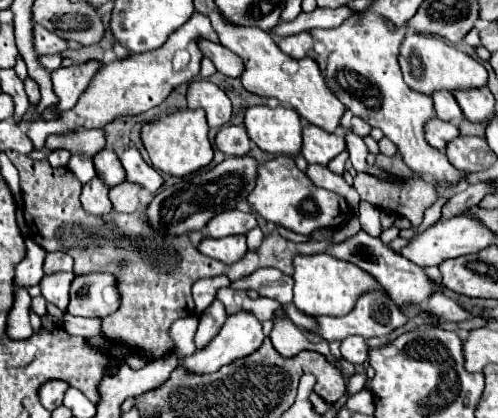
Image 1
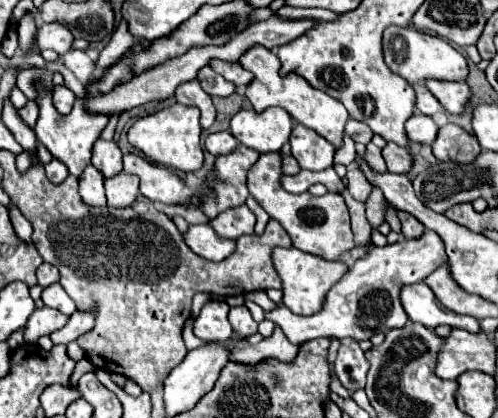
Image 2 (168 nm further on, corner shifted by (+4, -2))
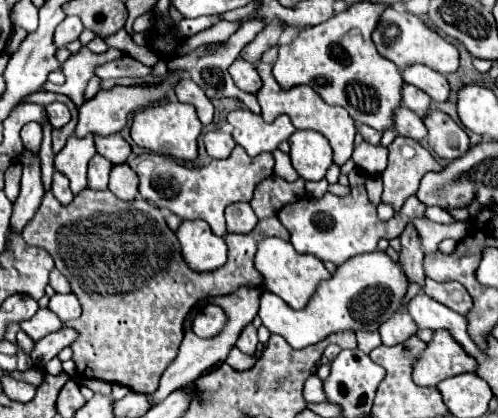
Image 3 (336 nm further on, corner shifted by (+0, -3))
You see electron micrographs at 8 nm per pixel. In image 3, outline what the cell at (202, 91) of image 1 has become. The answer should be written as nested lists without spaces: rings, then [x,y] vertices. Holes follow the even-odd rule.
[[[184,76],[174,90],[176,90],[176,98],[178,98],[180,102],[192,104],[192,106],[196,108],[198,118],[200,118],[200,122],[202,122],[204,126],[212,122],[214,106],[212,106],[212,102],[210,102],[210,98],[202,92],[202,88],[200,88],[194,80],[190,80],[188,76]]]

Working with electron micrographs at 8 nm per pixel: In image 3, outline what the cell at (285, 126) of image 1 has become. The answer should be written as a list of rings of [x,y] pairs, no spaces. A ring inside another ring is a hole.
[[[238,108],[228,114],[228,122],[234,126],[234,140],[236,144],[244,146],[244,150],[250,156],[262,154],[262,152],[274,152],[280,142],[288,140],[294,134],[294,126],[286,114],[278,116],[274,122],[264,122],[262,116]]]

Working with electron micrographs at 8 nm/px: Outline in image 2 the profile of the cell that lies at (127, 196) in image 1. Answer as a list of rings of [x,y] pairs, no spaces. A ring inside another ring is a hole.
[[[124,171],[106,179],[104,187],[110,207],[130,207],[130,203],[138,197],[138,177]]]

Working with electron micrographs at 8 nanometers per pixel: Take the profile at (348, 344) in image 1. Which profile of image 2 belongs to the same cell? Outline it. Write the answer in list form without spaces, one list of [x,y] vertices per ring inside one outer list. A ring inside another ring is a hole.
[[[354,339],[344,341],[340,345],[336,361],[334,361],[334,373],[340,379],[340,383],[348,391],[364,389],[368,369],[370,369],[370,363],[364,357],[364,351],[360,349],[358,341],[354,341]]]

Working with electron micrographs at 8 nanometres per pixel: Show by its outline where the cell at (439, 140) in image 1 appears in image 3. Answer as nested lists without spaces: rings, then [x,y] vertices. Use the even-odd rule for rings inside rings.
[[[398,108],[396,114],[394,114],[394,128],[402,134],[402,136],[408,136],[408,138],[414,138],[414,140],[424,140],[426,138],[426,126],[424,126],[424,120],[408,110],[408,108]]]

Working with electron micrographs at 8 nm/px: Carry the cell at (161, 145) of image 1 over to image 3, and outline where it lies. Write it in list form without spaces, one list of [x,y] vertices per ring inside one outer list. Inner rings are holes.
[[[162,102],[150,108],[140,110],[134,116],[132,122],[132,140],[140,146],[146,148],[150,152],[156,154],[164,154],[176,160],[184,160],[184,162],[192,162],[198,158],[198,136],[202,132],[202,122],[198,120],[194,108],[190,108],[190,104],[182,104],[182,102]]]

